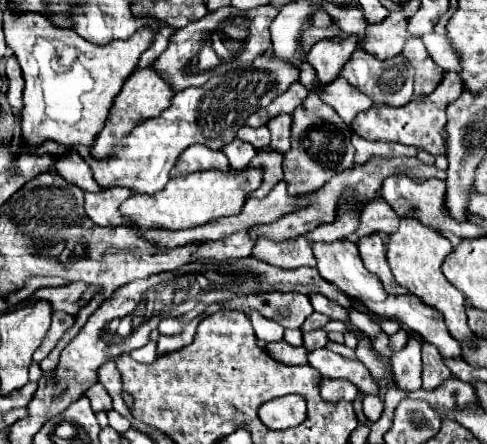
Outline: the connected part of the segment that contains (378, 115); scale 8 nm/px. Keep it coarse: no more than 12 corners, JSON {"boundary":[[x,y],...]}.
{"boundary":[[455,72],[405,106],[373,106],[351,126],[371,140],[443,154],[445,108],[463,92]]}

